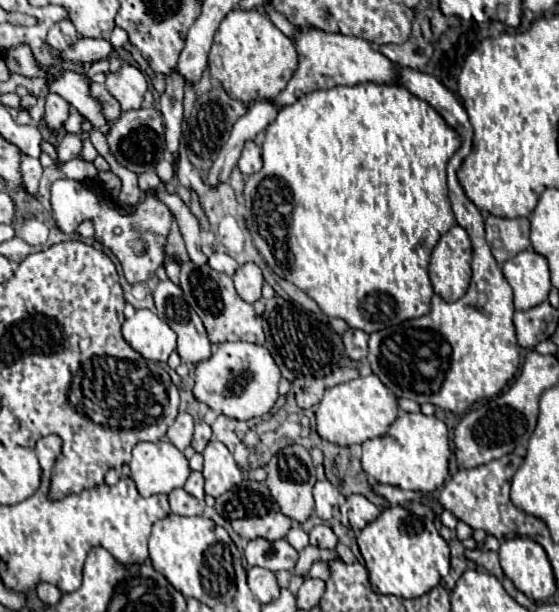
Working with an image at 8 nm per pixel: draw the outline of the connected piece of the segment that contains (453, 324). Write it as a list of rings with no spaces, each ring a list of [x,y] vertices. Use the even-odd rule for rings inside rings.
[[[402,68],[400,86],[408,88],[418,98],[426,100],[434,110],[442,114],[446,124],[462,136],[462,146],[448,160],[448,198],[456,216],[456,222],[466,228],[472,248],[472,282],[468,292],[456,302],[446,302],[438,294],[432,296],[432,310],[426,316],[406,320],[398,326],[370,334],[368,362],[372,372],[398,396],[410,398],[418,404],[434,404],[454,414],[464,414],[480,398],[496,396],[516,374],[520,366],[520,348],[514,330],[514,304],[512,288],[508,286],[502,268],[494,260],[490,246],[484,240],[484,218],[472,200],[464,194],[458,182],[456,170],[472,150],[472,126],[462,102],[444,88],[434,76],[424,72]]]

